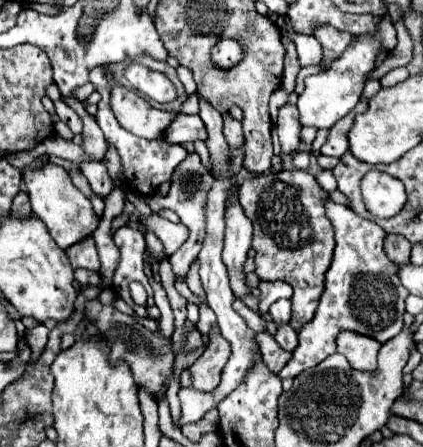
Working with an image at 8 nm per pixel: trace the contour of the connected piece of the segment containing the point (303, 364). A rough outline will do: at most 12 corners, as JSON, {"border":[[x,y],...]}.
{"border":[[323,199],[333,261],[279,377],[335,353],[343,329],[403,329],[407,289],[385,231]]}

